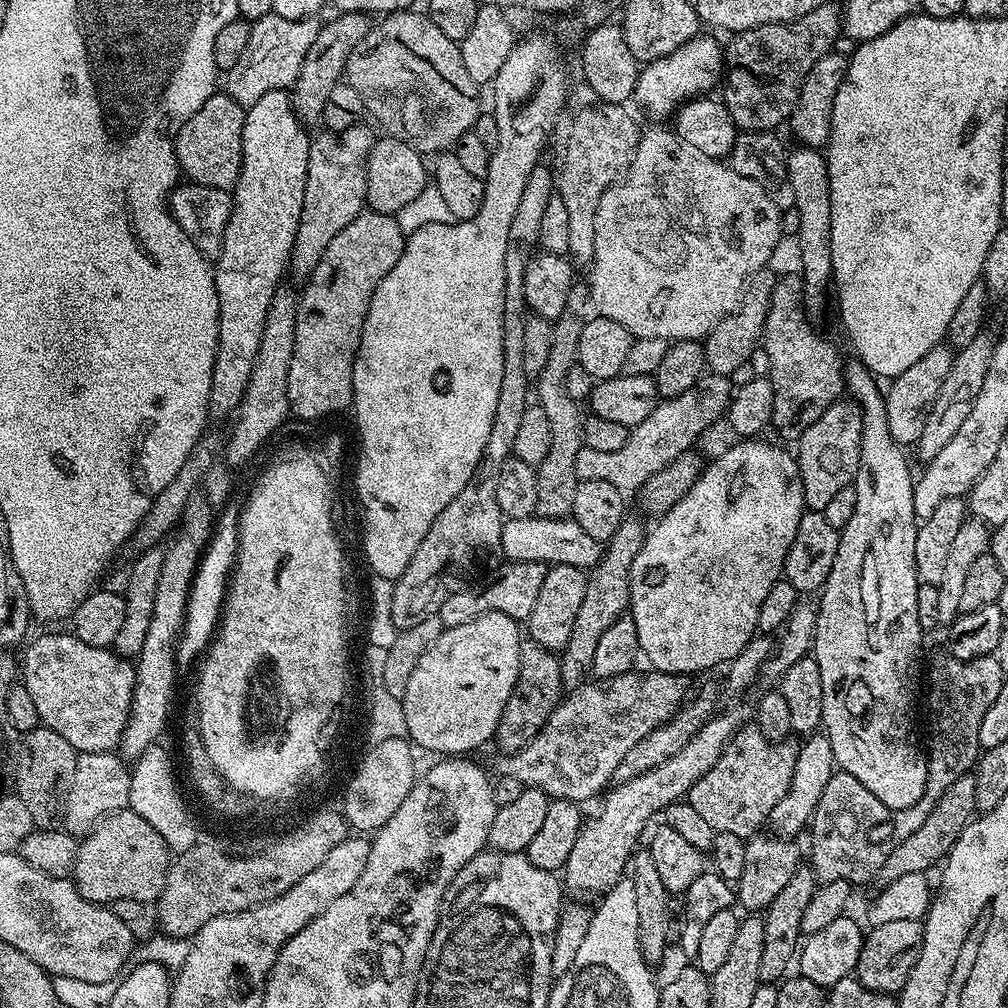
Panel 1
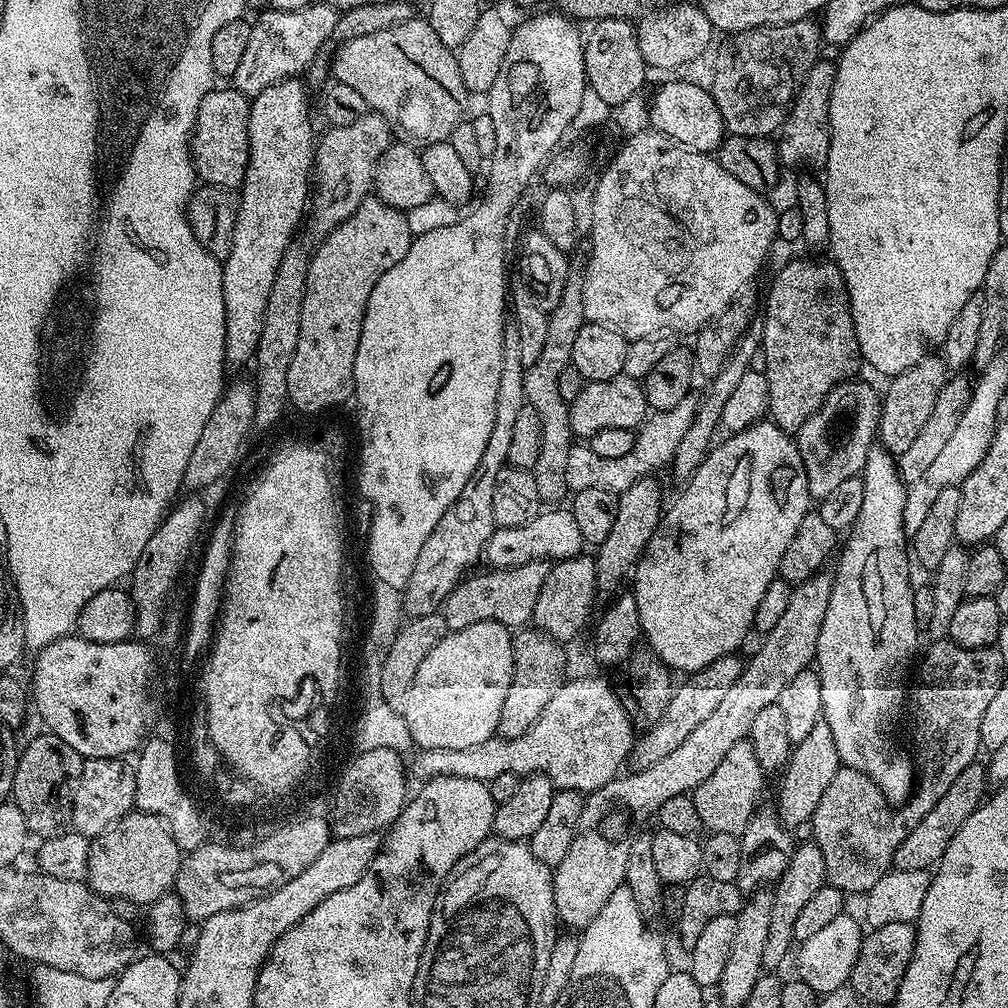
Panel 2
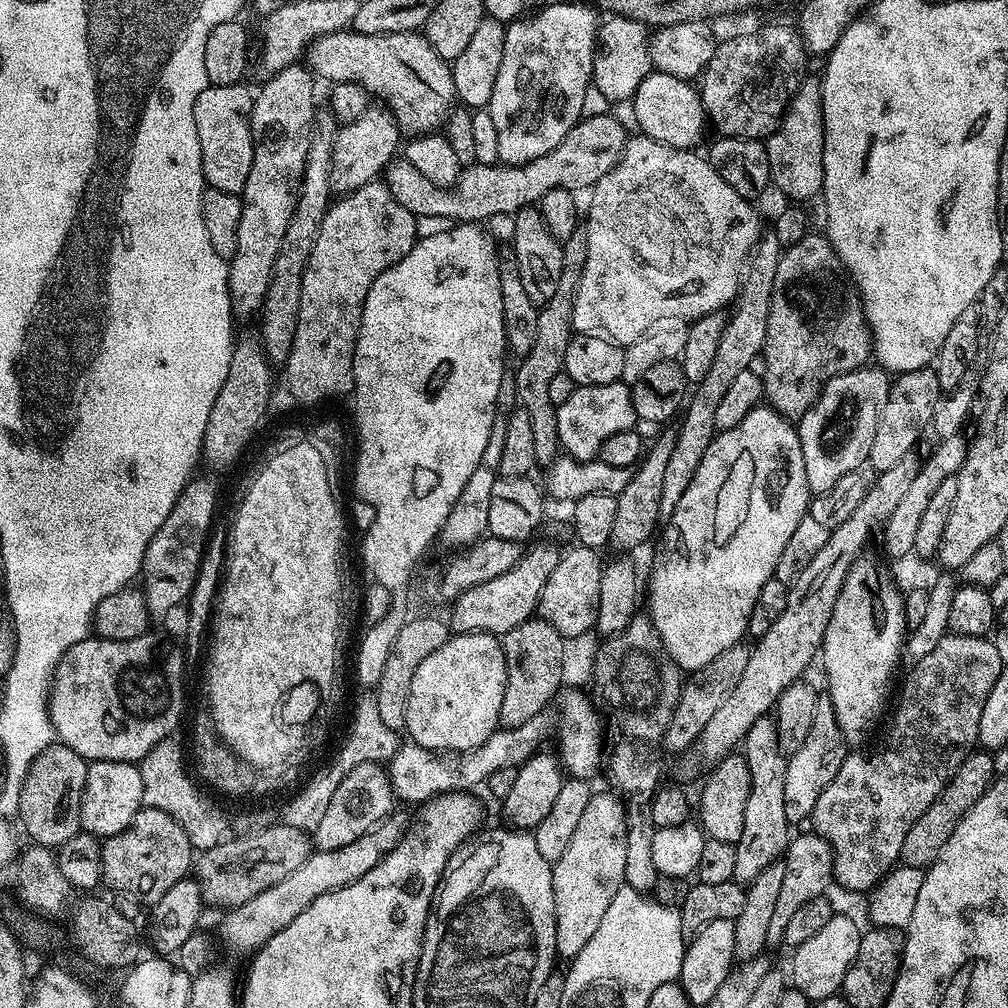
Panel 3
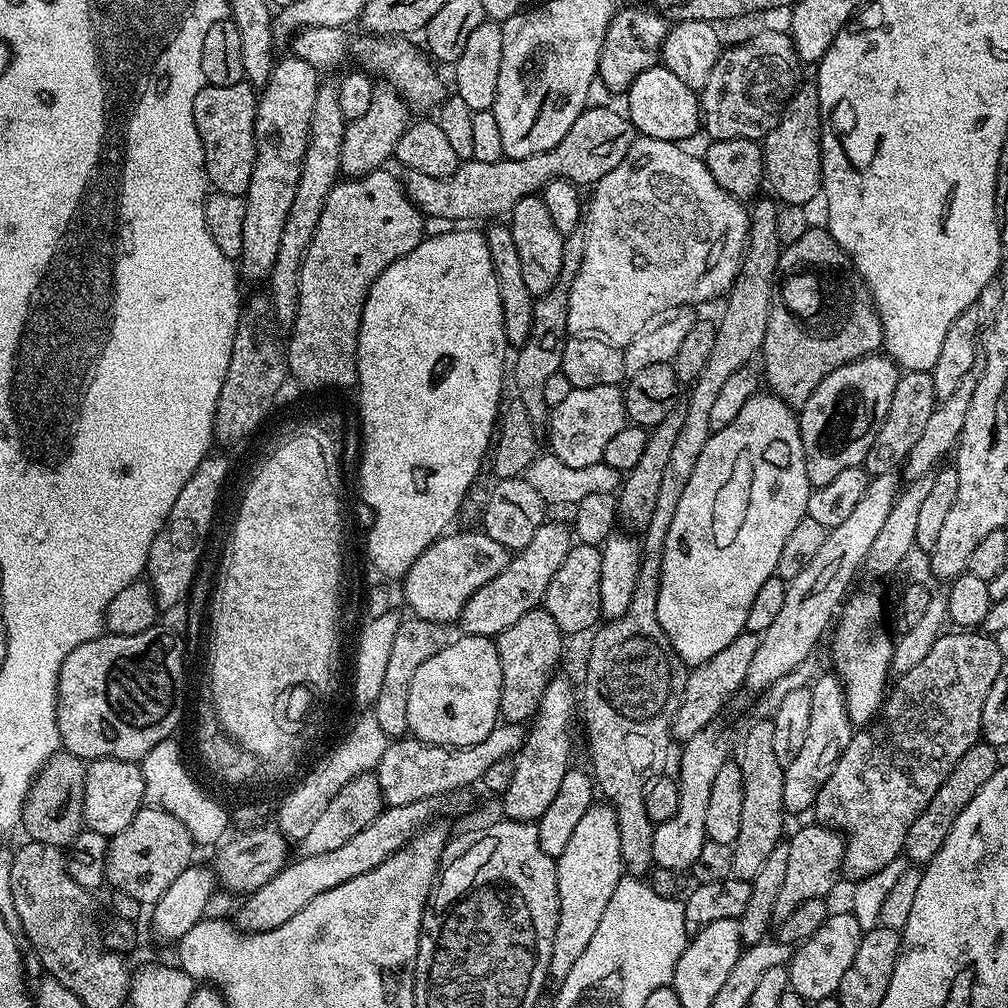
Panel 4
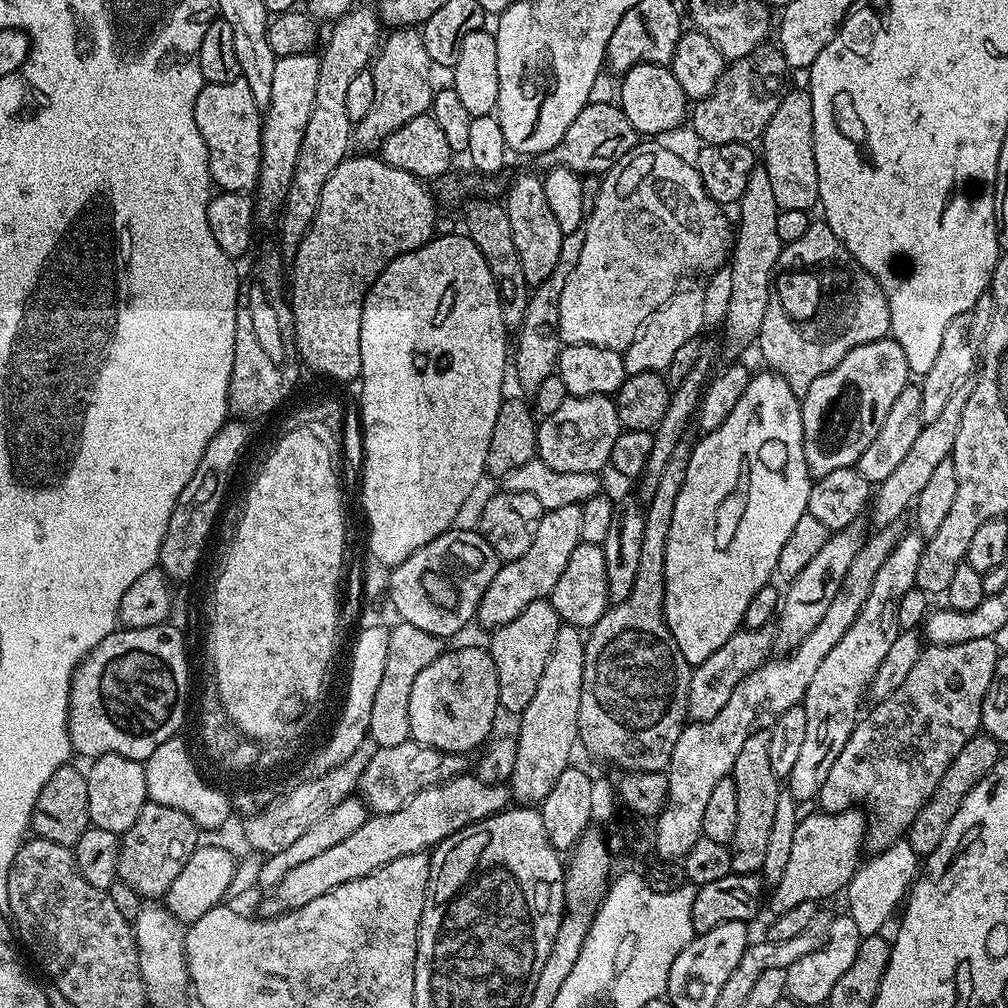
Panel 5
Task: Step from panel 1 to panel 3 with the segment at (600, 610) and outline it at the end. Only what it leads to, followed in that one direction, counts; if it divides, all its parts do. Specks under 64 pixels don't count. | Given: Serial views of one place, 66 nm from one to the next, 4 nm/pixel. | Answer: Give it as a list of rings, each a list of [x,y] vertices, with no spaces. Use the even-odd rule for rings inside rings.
[[[668,427],[663,429],[665,432],[653,444],[651,441],[650,447],[643,453],[638,467],[632,472],[630,482],[626,482],[626,486],[622,486],[622,490],[615,497],[618,502],[618,511],[614,513],[614,530],[610,544],[613,549],[616,547],[620,551],[617,553],[628,554],[631,548],[642,547],[651,538],[656,523],[658,523],[657,528],[661,523],[662,481],[666,475],[666,465],[676,441],[676,428]]]

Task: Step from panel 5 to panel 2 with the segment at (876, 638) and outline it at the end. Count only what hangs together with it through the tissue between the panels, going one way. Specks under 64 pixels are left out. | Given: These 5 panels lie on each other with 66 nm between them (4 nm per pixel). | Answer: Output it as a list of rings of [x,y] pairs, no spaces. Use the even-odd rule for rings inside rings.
[[[821,718],[814,730],[810,730],[810,734],[802,738],[802,742],[794,745],[788,763],[779,777],[780,797],[777,798],[776,804],[774,803],[774,811],[785,828],[795,830],[799,824],[807,825],[811,821],[814,810],[818,810],[822,793],[826,786],[830,786],[834,774],[838,774],[841,766],[838,746],[834,746],[834,734],[830,734],[830,726]]]

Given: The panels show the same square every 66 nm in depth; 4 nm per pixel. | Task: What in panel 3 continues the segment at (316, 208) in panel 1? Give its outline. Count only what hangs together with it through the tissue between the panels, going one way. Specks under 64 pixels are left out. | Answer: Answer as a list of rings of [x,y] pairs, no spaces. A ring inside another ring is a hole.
[[[369,106],[362,118],[343,125],[339,130],[341,132],[337,131],[332,138],[330,182],[333,193],[347,194],[373,183],[383,173],[401,147],[402,133],[392,113],[383,106]]]

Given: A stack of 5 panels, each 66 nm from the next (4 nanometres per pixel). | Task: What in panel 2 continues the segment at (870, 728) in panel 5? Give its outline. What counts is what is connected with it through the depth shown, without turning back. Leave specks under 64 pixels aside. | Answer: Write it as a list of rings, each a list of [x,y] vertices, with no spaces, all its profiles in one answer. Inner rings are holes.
[[[947,638],[932,640],[929,645],[916,676],[916,689],[910,692],[912,736],[916,739],[914,764],[918,769],[911,796],[895,808],[866,774],[841,766],[812,815],[811,839],[822,850],[826,881],[845,894],[868,893],[887,875],[898,846],[902,846],[902,838],[934,810],[958,774],[977,763],[976,755],[982,752],[982,717],[994,694],[998,694],[998,686],[1006,679],[1006,665],[994,646],[963,648]]]

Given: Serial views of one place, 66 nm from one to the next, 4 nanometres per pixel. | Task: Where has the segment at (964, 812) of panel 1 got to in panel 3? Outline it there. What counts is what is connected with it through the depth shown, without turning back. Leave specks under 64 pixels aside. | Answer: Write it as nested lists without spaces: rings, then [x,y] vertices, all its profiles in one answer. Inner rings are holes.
[[[973,750],[964,759],[962,766],[958,766],[954,778],[950,778],[950,782],[946,782],[942,794],[938,794],[938,798],[934,798],[934,802],[930,802],[926,814],[922,814],[922,818],[918,818],[918,822],[914,822],[914,826],[910,826],[909,832],[906,833],[906,842],[902,842],[900,851],[900,860],[905,865],[927,870],[934,862],[934,858],[938,858],[938,853],[942,851],[942,846],[946,846],[950,834],[954,834],[954,826],[958,826],[958,822],[962,822],[962,818],[970,810],[970,806],[974,806],[974,802],[978,802],[978,798],[982,798],[982,794],[986,794],[986,790],[996,779],[998,767],[996,768],[996,760],[992,756],[995,755],[988,750]]]

